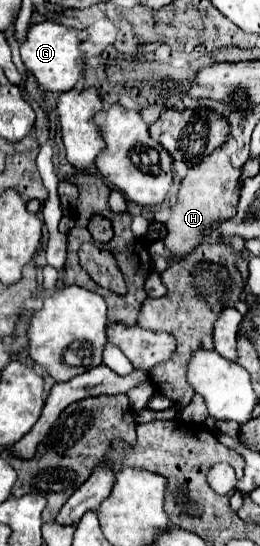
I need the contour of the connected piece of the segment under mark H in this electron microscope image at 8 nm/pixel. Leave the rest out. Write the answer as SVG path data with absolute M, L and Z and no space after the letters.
M228 144L218 148L214 154L210 154L202 164L190 168L188 176L180 184L178 202L172 206L170 218L166 222L168 234L164 238L164 246L166 246L166 254L170 256L170 260L182 258L182 254L190 254L194 246L200 246L208 240L208 236L212 234L214 226L218 226L218 222L232 218L236 214L238 196L240 196L238 194L240 174L242 170L230 164Z

